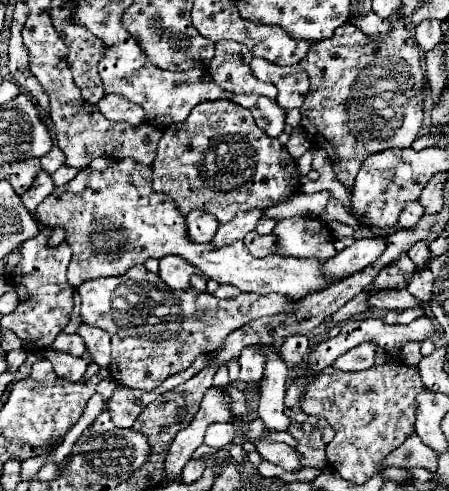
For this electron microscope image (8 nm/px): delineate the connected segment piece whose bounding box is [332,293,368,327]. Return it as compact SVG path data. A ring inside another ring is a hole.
M362 293L362 295L356 295L354 299L350 299L344 307L340 307L334 315L332 315L332 327L334 325L338 325L340 321L344 321L344 319L350 319L352 315L358 315L358 313L362 313L362 311L366 311L368 309L368 293Z

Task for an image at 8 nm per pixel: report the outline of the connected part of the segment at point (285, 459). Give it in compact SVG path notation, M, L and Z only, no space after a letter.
M258 439L258 441L254 441L254 447L256 447L256 451L258 451L266 461L270 461L270 463L274 463L274 465L280 465L280 467L290 469L290 471L302 469L298 451L290 449L286 443L276 443L276 441Z

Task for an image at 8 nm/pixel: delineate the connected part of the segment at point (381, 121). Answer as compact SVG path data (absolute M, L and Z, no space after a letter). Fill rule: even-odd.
M392 15L388 21L392 25L392 31L384 33L384 37L368 37L352 23L346 23L340 29L336 29L334 37L312 43L308 55L300 61L300 67L310 77L308 97L300 107L302 111L300 125L306 129L310 137L318 137L316 139L318 145L326 149L334 173L346 189L352 189L356 173L362 161L368 157L368 153L394 149L394 147L400 149L410 147L422 127L422 119L424 119L422 89L426 81L426 71L422 69L420 47L412 39L400 15Z

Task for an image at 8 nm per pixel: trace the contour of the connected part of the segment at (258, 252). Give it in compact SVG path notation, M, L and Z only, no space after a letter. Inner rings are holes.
M252 231L248 233L248 237L244 237L244 245L254 257L266 257L276 253L276 235L258 235L256 231Z

